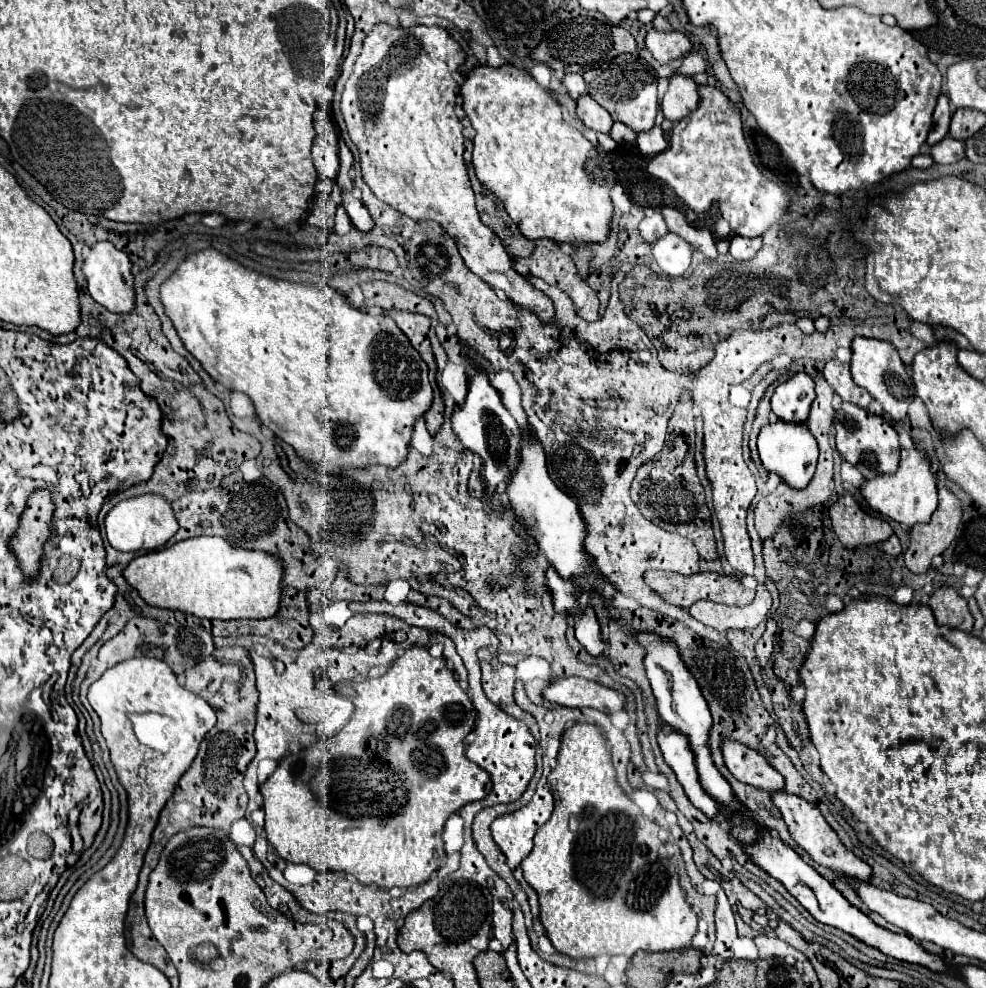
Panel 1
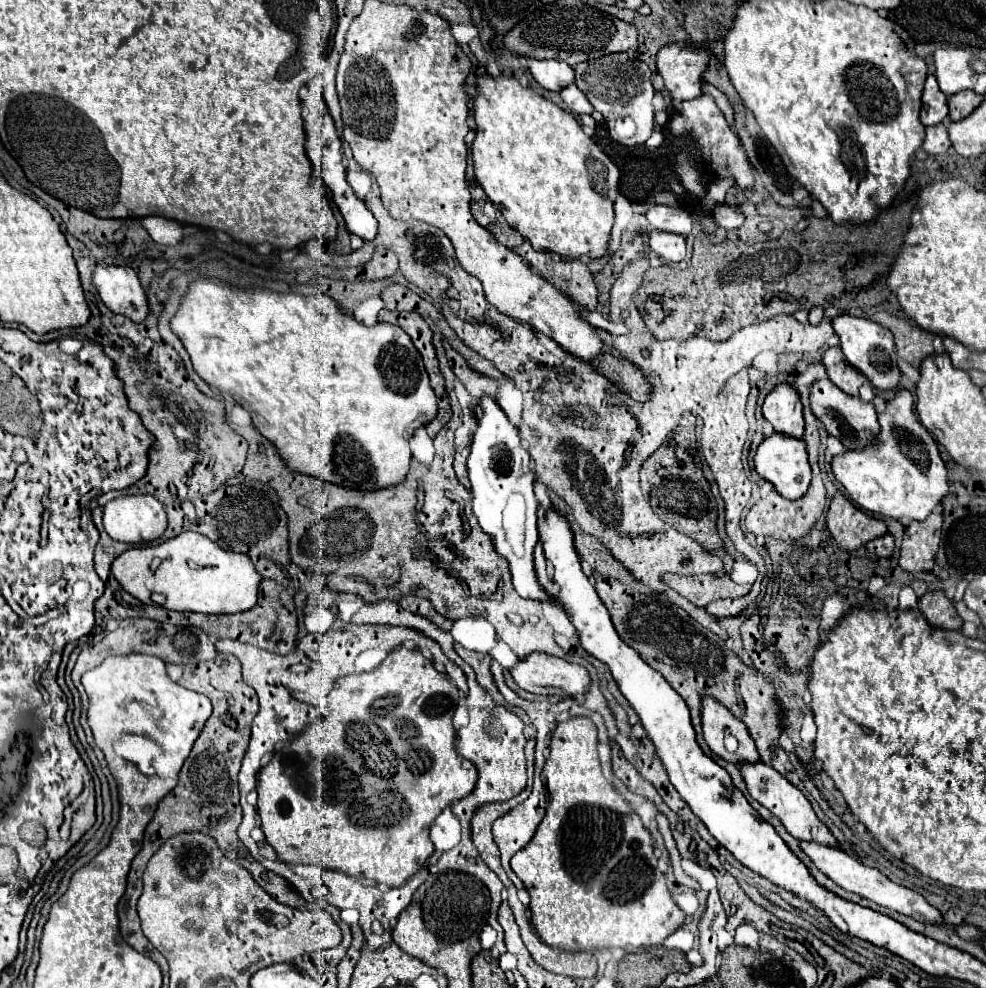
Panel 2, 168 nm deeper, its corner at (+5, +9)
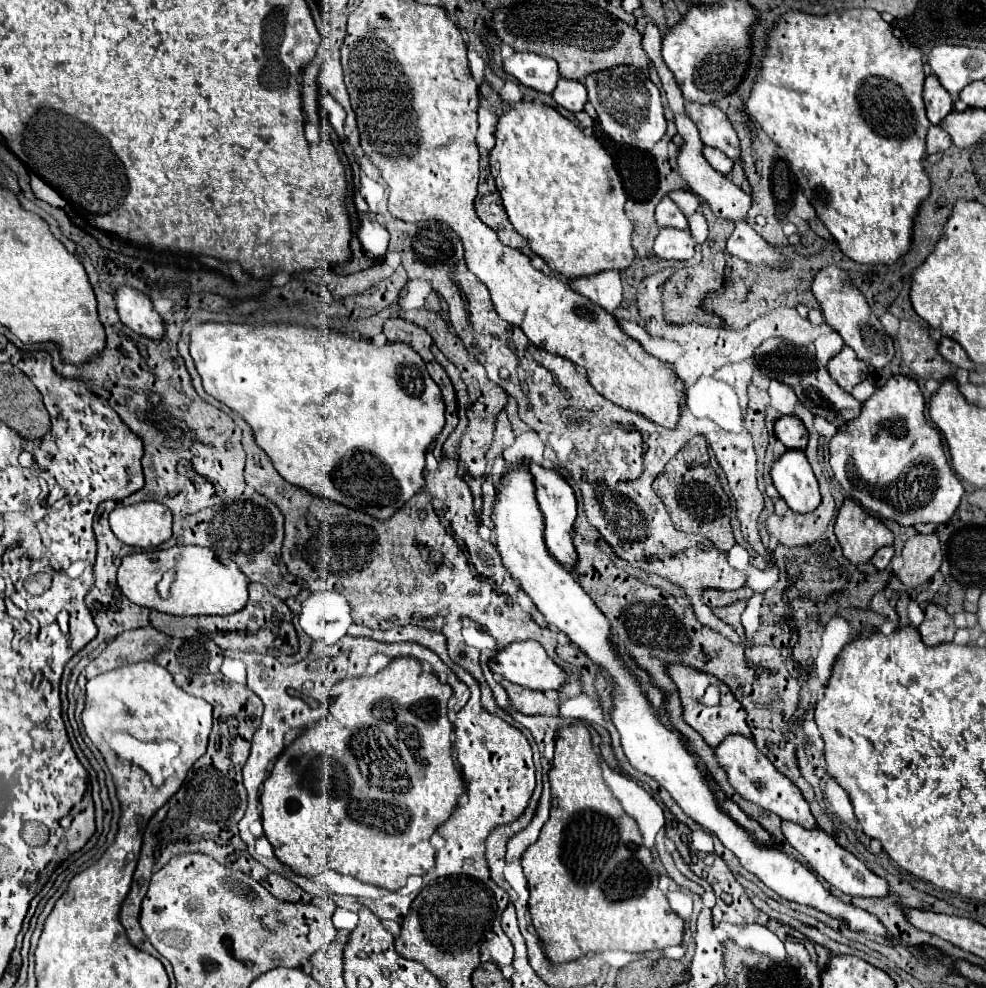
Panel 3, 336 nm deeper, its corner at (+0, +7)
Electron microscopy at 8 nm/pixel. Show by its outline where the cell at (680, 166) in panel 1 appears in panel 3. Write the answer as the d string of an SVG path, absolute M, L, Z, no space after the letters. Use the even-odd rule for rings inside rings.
M686 104L686 114L700 130L700 138L706 146L722 150L728 158L740 158L740 142L728 116L714 104Z

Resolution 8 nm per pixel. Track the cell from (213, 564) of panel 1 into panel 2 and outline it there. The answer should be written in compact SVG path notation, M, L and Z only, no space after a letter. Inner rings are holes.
M183 532L161 544L131 548L115 558L111 572L117 582L143 604L153 604L151 594L161 592L167 596L163 604L167 610L203 614L251 610L257 604L257 586L261 582L261 574L255 570L249 556L225 552L197 532ZM153 562L159 562L157 568L153 568Z

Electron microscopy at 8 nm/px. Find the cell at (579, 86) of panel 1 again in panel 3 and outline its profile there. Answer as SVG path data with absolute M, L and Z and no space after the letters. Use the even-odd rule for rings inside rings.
M516 52L514 56L504 58L504 70L512 74L520 84L538 92L552 92L560 80L558 62L538 54Z

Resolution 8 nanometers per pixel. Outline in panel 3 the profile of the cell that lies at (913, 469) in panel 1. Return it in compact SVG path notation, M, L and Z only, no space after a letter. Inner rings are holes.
M892 376L862 404L862 414L838 430L830 440L830 466L840 486L858 504L902 526L948 522L964 494L948 466L938 430L924 416L924 396L908 376Z

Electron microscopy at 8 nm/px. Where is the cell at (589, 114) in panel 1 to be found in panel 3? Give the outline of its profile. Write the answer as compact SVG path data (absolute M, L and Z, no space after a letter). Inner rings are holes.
M560 78L560 80L558 80L558 86L554 88L552 98L554 98L560 106L564 106L566 110L570 110L570 112L580 112L580 110L584 110L586 102L588 102L584 84L578 82L578 80L566 80L566 78Z

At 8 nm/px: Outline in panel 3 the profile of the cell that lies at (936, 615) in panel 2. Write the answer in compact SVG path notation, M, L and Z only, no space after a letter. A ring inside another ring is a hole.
M928 604L924 612L926 612L926 618L918 626L918 630L920 630L922 640L926 642L926 646L952 642L954 632L956 632L954 618L938 604Z

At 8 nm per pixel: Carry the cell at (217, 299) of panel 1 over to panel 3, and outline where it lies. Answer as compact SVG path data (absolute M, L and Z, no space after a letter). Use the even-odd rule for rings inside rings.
M202 322L190 332L190 356L194 358L196 370L202 376L204 390L216 400L224 402L228 408L236 410L244 416L244 420L252 426L256 444L272 458L278 474L310 492L316 492L328 500L340 502L354 510L366 512L378 520L388 520L396 510L402 508L416 492L424 488L424 452L436 440L440 430L444 428L444 402L438 384L430 378L426 370L426 362L422 356L412 350L406 342L386 342L384 346L376 346L366 338L352 338L338 332L322 332L314 326L302 324L236 324L236 322Z

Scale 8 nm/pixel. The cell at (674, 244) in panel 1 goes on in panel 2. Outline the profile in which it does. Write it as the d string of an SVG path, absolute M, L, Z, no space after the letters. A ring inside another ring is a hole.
M653 230L649 236L649 246L667 262L681 262L685 258L685 236Z

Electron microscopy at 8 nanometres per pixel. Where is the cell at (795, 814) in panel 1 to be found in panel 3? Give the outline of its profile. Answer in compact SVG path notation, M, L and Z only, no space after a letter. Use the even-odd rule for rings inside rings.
M734 734L734 736L726 738L726 742L722 742L722 746L718 746L714 752L718 756L720 766L726 770L726 774L730 778L730 784L734 786L734 790L738 790L740 796L744 796L746 800L762 806L768 812L778 814L782 820L796 822L798 826L804 826L806 830L816 828L816 820L810 812L808 802L802 798L800 790L784 774L780 774L772 766L772 762L756 748L754 740L748 740L748 738L742 738L742 736Z

